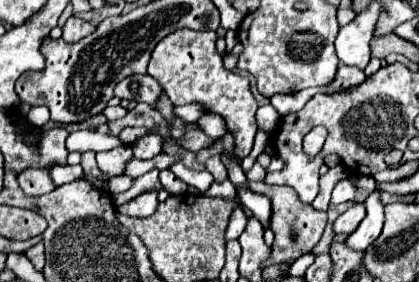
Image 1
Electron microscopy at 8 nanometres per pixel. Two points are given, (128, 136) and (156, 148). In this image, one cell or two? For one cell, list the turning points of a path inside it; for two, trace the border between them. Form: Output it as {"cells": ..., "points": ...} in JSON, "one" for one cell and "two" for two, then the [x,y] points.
{"cells":"two","points":[[131,145],[137,139],[140,139],[141,137],[144,137],[145,135],[148,135],[153,132]]}

